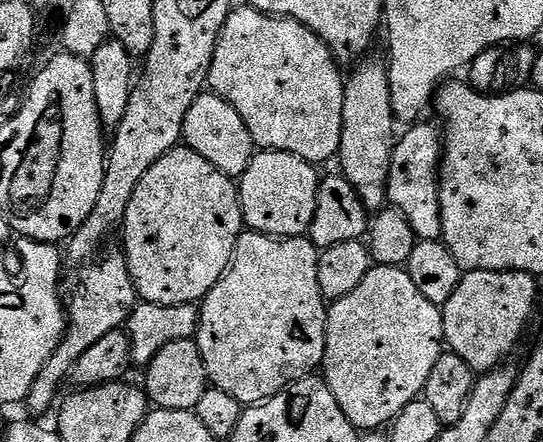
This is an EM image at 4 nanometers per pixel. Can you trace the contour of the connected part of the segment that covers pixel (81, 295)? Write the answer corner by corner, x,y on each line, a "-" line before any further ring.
116,247
109,253
99,254
100,262
88,273
88,278
76,289
76,294
70,301
70,320
68,331
65,333
58,351
50,357
50,363
42,367
38,379
34,381
34,387
30,389
30,395
26,402
26,408
32,413
44,413
52,404
57,404
56,396
60,393
64,381
69,380
74,363
98,343
106,335
123,330
128,324
130,315
138,304
138,294
134,287
134,279
130,275
128,260
124,258
123,248

